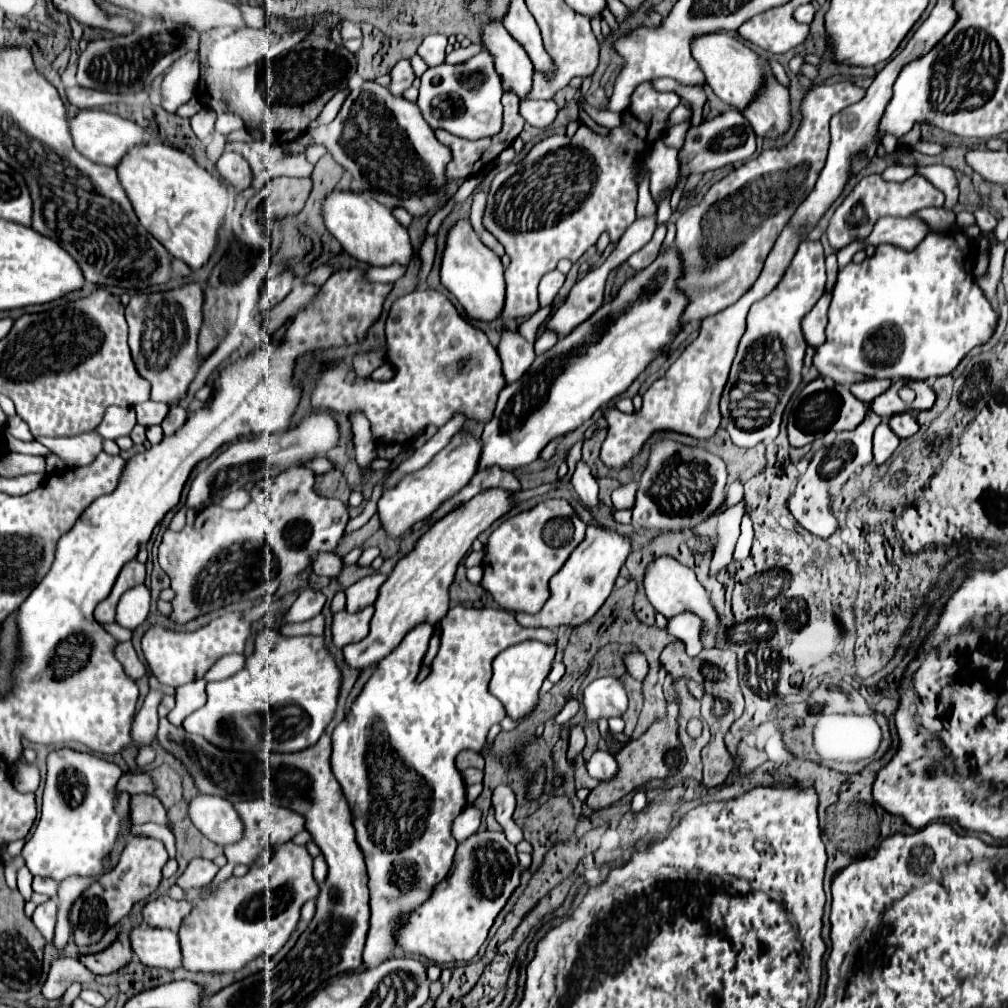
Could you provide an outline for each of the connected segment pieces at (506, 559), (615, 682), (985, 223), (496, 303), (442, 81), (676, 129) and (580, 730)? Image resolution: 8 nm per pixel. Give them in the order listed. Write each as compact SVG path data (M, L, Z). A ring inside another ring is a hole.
M546 500L536 504L532 510L520 512L508 520L504 520L486 542L484 556L484 576L480 586L494 596L494 600L512 612L536 614L548 600L548 582L550 578L564 566L570 552L582 542L586 532L586 524L580 520L576 510L566 500ZM550 520L558 520L558 526L548 528L548 540L544 538L546 524Z
M604 676L594 680L584 690L584 706L590 720L622 716L628 708L624 684L616 676Z
M978 208L978 210L974 212L974 216L976 216L976 222L978 222L978 226L980 226L982 232L990 232L990 230L994 230L996 224L998 224L998 220L996 220L986 208Z
M458 220L450 226L446 236L446 246L440 264L440 282L448 288L456 300L464 306L470 318L492 322L500 316L504 306L504 268L500 256L482 244L480 236L474 232L468 220Z
M482 50L462 64L440 64L428 68L422 74L418 106L426 122L436 128L444 128L456 136L476 140L494 136L502 128L502 84L500 76L494 70L492 56Z
M688 120L688 122L682 122L682 124L678 124L678 126L672 126L672 128L662 136L664 144L666 144L666 146L672 146L672 148L680 148L680 146L682 146L682 140L684 140L684 134L686 134L688 128L690 128L690 120Z
M576 724L570 728L570 748L568 748L568 762L574 762L576 756L582 752L586 744L586 734L584 734L584 726Z

